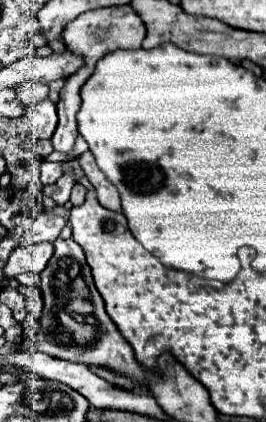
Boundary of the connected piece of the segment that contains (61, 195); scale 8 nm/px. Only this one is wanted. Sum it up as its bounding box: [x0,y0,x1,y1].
[43,172,75,204]

